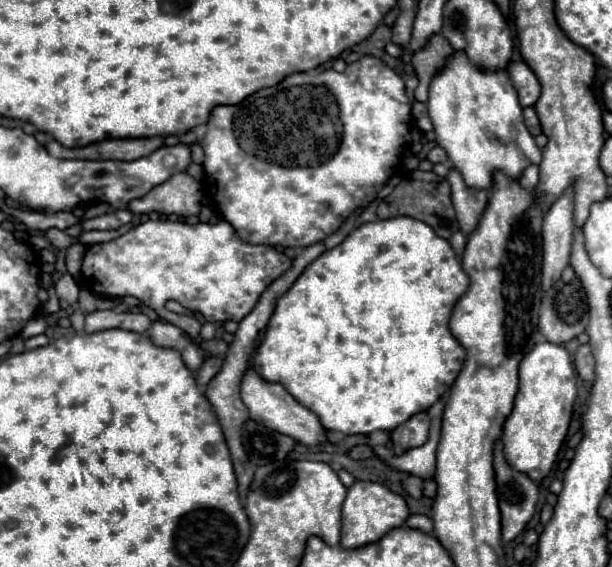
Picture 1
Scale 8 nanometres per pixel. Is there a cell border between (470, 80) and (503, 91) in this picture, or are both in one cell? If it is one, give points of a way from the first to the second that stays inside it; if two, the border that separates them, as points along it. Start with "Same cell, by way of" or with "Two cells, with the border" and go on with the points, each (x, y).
Same cell, by way of (487, 80)

